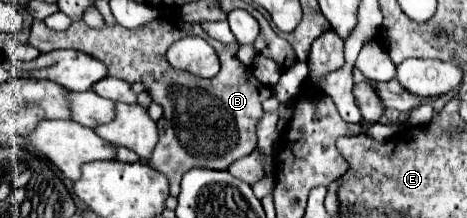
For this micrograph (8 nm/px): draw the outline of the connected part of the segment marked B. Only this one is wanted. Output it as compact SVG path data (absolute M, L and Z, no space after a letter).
M165 17L135 31L121 25L105 25L101 31L95 31L89 29L85 21L75 21L65 31L53 31L43 21L35 19L27 41L41 53L53 49L77 49L89 53L107 65L109 75L125 79L127 83L145 83L153 101L163 107L163 117L157 121L159 143L149 163L153 169L167 175L173 197L179 195L181 177L189 169L227 169L231 163L249 155L257 147L255 131L259 119L263 117L261 99L265 95L265 87L261 87L263 83L259 83L253 77L251 69L237 59L237 43L225 45L215 41L215 49L221 59L221 71L209 81L201 77L191 77L191 73L171 67L165 51L181 37L183 35L177 23Z

